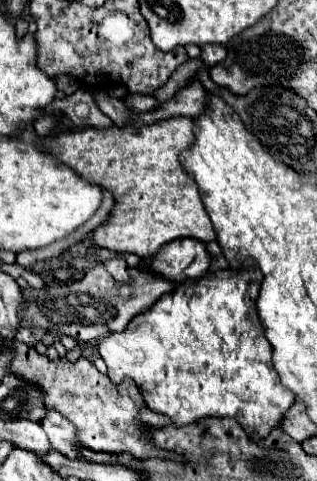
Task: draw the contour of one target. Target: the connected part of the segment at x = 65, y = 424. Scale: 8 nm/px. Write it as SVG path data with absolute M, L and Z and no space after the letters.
M49 409L39 423L45 429L47 439L55 451L63 453L65 457L77 457L75 451L79 449L79 443L75 439L75 429L65 417L61 417L57 411Z

